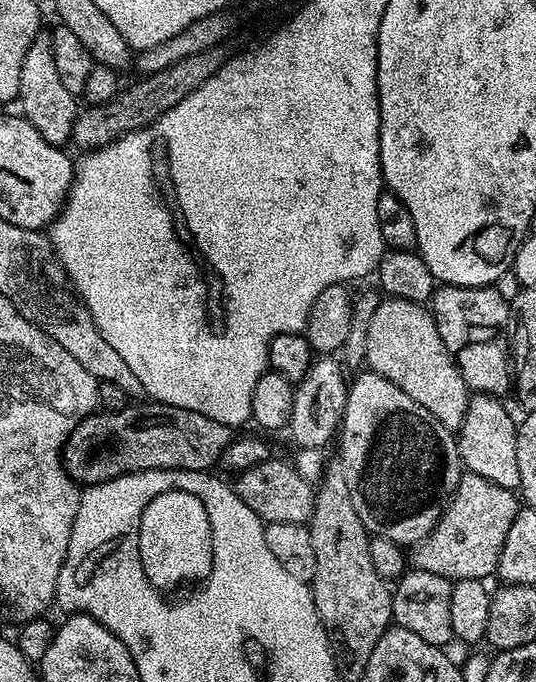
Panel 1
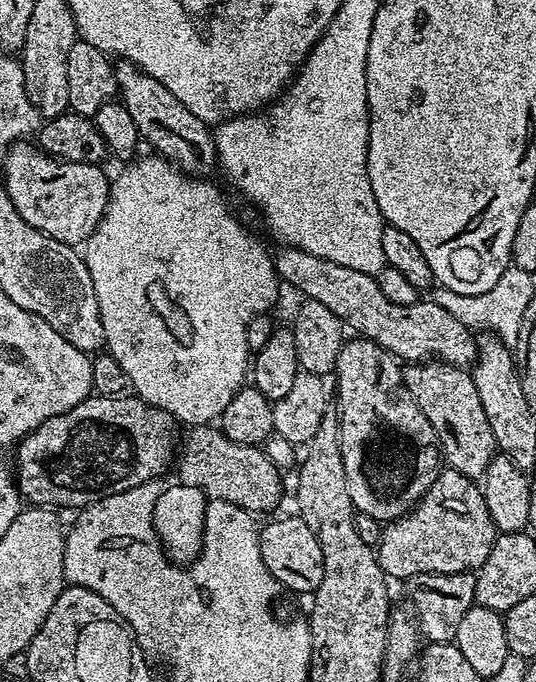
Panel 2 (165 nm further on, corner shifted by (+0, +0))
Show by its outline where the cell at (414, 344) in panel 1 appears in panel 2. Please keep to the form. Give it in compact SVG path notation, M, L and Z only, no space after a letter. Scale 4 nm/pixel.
M412 362L403 373L406 390L410 390L418 410L426 414L447 467L473 478L483 477L497 447L478 390L474 390L471 371L456 368L453 364Z

